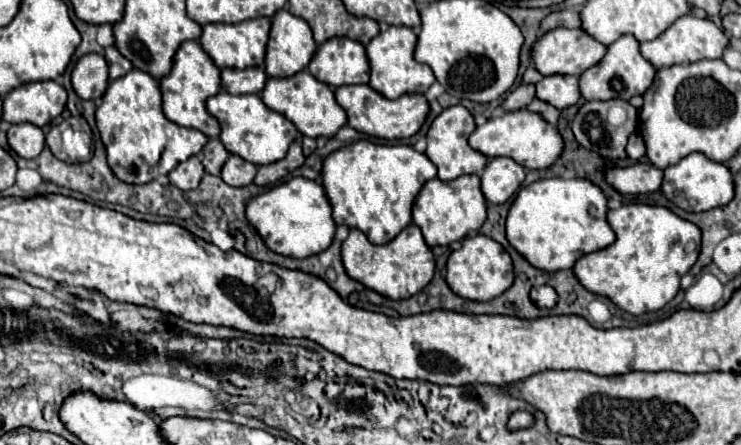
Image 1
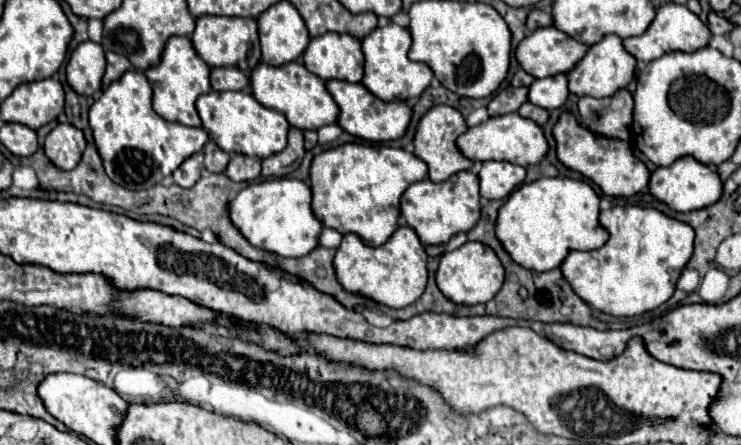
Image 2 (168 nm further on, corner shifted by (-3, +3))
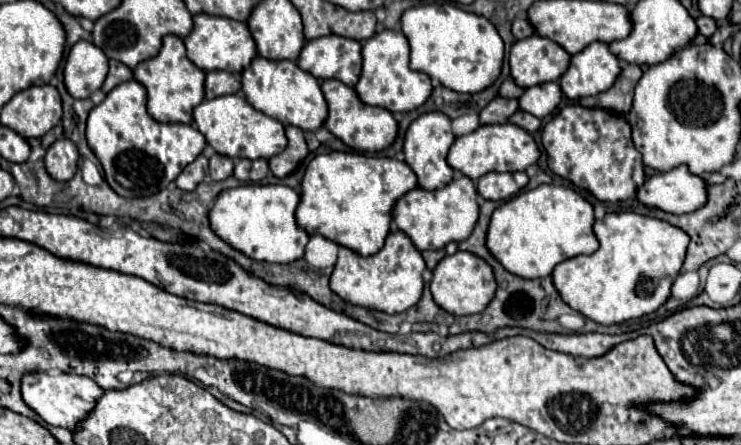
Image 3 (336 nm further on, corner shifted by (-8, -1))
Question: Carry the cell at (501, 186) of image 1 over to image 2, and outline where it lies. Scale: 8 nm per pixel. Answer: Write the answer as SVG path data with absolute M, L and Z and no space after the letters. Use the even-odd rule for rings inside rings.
M483 162L479 170L481 196L487 200L507 198L525 180L525 168L509 162Z

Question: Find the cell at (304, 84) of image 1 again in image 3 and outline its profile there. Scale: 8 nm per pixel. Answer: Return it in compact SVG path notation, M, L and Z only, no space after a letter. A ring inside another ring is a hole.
M256 56L256 60L242 72L242 92L246 94L246 100L260 112L280 120L284 126L296 126L300 130L320 130L328 118L328 104L322 96L318 80L304 72L296 62L292 60L266 60L262 56Z

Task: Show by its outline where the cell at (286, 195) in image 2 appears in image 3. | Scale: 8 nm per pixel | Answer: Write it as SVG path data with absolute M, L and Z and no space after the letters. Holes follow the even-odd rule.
M246 184L220 192L210 212L210 224L222 240L246 256L264 262L290 264L304 256L310 240L310 234L296 222L298 204L300 194L290 186Z

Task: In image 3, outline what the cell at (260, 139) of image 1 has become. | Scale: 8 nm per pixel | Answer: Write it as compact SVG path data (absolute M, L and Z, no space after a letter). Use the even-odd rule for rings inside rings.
M240 94L204 100L202 104L198 104L194 108L194 124L206 136L206 142L218 154L224 154L230 158L250 158L250 160L266 158L268 160L268 158L280 154L288 144L284 124L278 122L276 118L270 118L264 112L256 110Z

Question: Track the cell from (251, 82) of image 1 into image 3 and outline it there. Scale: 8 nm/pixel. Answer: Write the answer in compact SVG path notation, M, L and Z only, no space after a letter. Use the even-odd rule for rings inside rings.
M208 72L206 74L206 98L216 98L224 94L238 94L242 90L240 80L230 72Z

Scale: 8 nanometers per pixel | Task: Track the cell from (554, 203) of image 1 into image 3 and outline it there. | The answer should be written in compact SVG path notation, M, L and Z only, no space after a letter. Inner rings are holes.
M542 184L514 196L494 210L486 244L508 272L524 278L544 278L552 274L556 264L598 250L600 244L592 226L594 208L584 196L566 186Z

